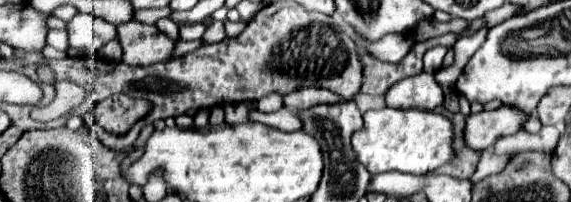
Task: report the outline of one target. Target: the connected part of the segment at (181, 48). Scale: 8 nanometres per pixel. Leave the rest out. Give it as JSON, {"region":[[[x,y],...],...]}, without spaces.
{"region":[[[201,39],[194,40],[194,41],[178,41],[176,43],[176,51],[172,53],[172,57],[182,57],[182,55],[186,55],[186,53],[190,53],[190,51],[194,51],[196,47],[201,47],[203,45],[203,41]]]}

